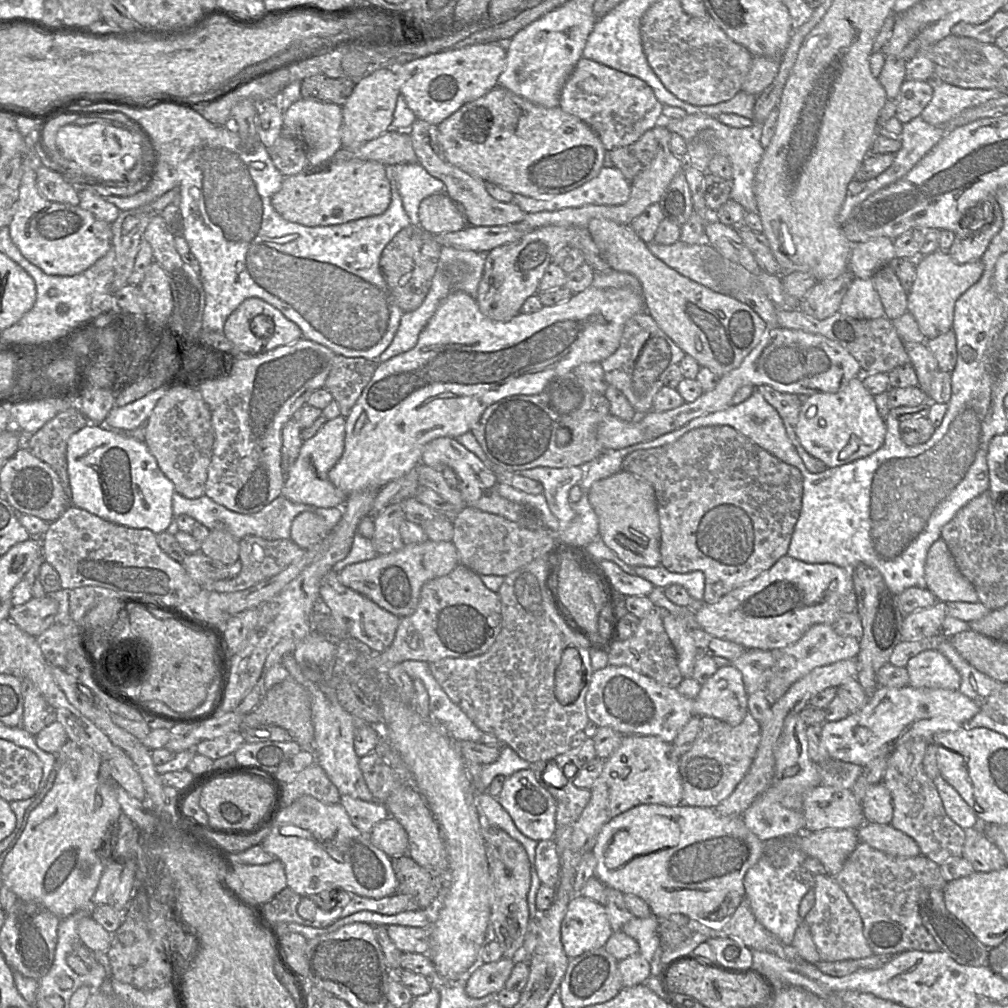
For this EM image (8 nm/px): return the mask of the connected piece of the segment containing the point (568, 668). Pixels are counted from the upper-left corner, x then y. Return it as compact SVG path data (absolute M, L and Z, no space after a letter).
M577 649L564 650L555 672L555 696L562 705L573 703L584 686L584 666Z

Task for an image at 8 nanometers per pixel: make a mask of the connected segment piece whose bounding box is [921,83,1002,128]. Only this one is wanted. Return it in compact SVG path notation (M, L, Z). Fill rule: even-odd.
M942 83L934 89L933 97L921 113L928 124L943 128L964 109L1002 96L993 89L965 89Z

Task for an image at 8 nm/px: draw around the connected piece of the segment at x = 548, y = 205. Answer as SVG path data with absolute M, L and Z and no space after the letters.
M602 167L595 178L576 189L546 198L514 195L513 203L525 213L536 213L584 205L622 205L628 201L630 193L631 183L620 170Z

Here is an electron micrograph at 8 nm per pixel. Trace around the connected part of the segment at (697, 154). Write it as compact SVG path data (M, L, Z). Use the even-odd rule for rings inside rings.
M701 113L687 114L681 119L662 119L661 123L663 123L671 133L677 133L684 139L687 147L686 165L690 165L702 172L707 172L708 164L716 154L726 156L732 166L729 199L741 204L746 212L758 213L754 195L754 178L764 153L764 148L760 143L763 124L753 123L749 127L734 128L724 125L718 121L716 117Z

